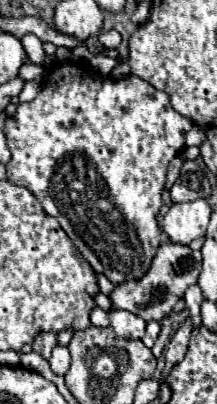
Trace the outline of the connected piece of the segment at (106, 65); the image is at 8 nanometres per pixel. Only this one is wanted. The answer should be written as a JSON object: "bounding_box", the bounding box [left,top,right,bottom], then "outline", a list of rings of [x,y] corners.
{"bounding_box":[90,54,118,76],"outline":[[[100,54],[100,56],[94,56],[90,64],[92,64],[92,68],[94,68],[94,70],[98,70],[100,74],[108,76],[108,74],[110,74],[110,70],[112,70],[112,68],[118,64],[118,60],[114,60],[114,58],[108,58],[108,56]]]}

